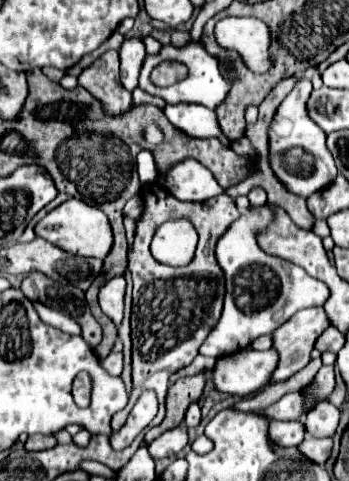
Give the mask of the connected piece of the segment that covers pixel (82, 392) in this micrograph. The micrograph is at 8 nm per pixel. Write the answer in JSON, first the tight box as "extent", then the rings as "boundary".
{"extent":[72,372,90,408],"boundary":[[[80,372],[80,374],[74,378],[72,396],[74,396],[74,402],[76,402],[80,408],[86,408],[86,406],[90,404],[90,376],[88,376],[86,372]]]}

